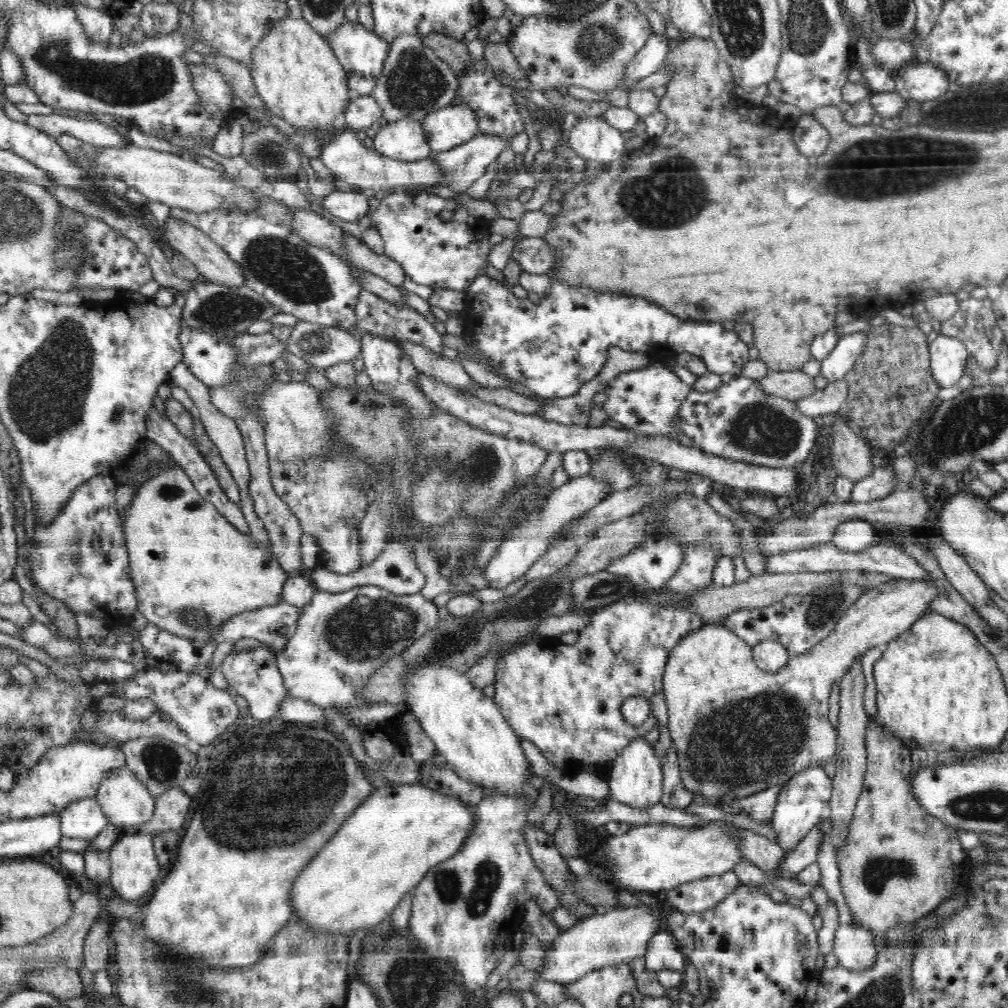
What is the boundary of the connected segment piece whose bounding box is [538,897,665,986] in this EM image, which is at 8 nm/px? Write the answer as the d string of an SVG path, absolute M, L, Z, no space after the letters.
M664 898L654 907L639 904L632 907L608 909L604 914L588 916L570 929L563 929L556 940L546 949L546 960L538 972L544 982L570 984L580 981L590 972L616 964L626 964L644 957L648 942L662 930L659 912L656 907L664 907Z

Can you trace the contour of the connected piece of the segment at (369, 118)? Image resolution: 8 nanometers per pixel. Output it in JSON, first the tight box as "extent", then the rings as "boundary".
{"extent":[343,94,383,131],"boundary":[[[370,94],[353,99],[347,112],[344,112],[343,126],[352,131],[370,128],[374,122],[382,120],[383,111],[381,105]]]}

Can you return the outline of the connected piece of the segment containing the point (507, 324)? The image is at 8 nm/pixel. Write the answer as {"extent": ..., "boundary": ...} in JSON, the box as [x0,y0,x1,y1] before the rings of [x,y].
{"extent":[463,275,750,398],"boundary":[[[488,275],[484,276],[476,276],[474,280],[472,280],[472,284],[470,284],[470,288],[465,291],[465,306],[466,312],[463,316],[464,322],[464,339],[467,341],[469,345],[471,342],[475,342],[477,344],[476,350],[477,354],[479,354],[479,358],[483,358],[485,362],[487,362],[490,366],[492,366],[492,370],[495,374],[501,374],[503,378],[507,378],[508,380],[512,380],[512,382],[518,382],[518,384],[522,384],[522,386],[526,386],[526,388],[530,388],[533,394],[540,396],[541,398],[566,398],[566,396],[572,396],[572,394],[576,394],[578,392],[578,388],[582,386],[582,384],[586,384],[586,382],[590,382],[600,370],[602,370],[602,366],[606,364],[606,360],[608,360],[608,349],[610,347],[618,347],[624,350],[624,352],[644,352],[644,354],[648,354],[648,356],[656,356],[656,358],[662,358],[662,356],[676,356],[676,354],[683,354],[684,352],[689,355],[698,356],[700,360],[704,361],[706,368],[713,373],[716,374],[732,374],[738,375],[742,370],[742,367],[750,360],[750,356],[748,355],[748,349],[750,345],[744,343],[734,331],[728,331],[722,327],[722,323],[719,322],[710,322],[710,321],[690,321],[681,317],[674,316],[670,314],[670,312],[666,312],[662,306],[656,306],[656,304],[650,304],[650,302],[646,302],[644,297],[636,297],[634,294],[626,293],[611,293],[607,290],[604,293],[600,293],[598,290],[593,289],[589,285],[582,285],[578,282],[551,282],[552,290],[550,290],[550,294],[544,298],[544,300],[540,300],[538,304],[532,304],[530,300],[520,299],[519,297],[514,297],[512,291],[509,290],[508,286],[502,285],[496,279],[492,279]]]}

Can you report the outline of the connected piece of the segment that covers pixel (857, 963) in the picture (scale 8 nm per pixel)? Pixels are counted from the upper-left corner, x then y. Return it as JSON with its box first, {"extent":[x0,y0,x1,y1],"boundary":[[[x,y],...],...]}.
{"extent":[833,925,877,971],"boundary":[[[852,925],[839,926],[834,938],[833,952],[843,968],[854,971],[865,971],[876,961],[877,951],[870,942],[854,942],[854,936],[868,934],[862,928]]]}

